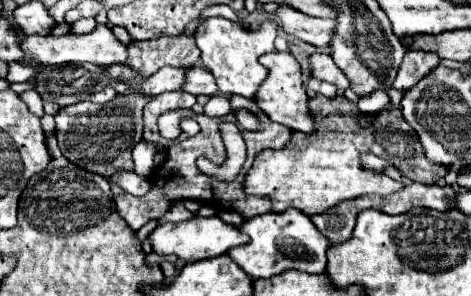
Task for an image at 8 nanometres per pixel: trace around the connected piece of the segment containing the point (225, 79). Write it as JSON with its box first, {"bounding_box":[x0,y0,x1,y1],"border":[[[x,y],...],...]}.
{"bounding_box":[194,18,278,96],"border":[[[208,18],[202,22],[194,34],[198,48],[202,50],[202,62],[206,70],[212,72],[216,78],[218,90],[222,94],[246,94],[256,96],[258,86],[268,76],[268,68],[258,62],[258,58],[266,52],[274,52],[274,38],[276,38],[278,26],[274,20],[262,22],[256,30],[242,28],[240,24],[226,20],[226,18]]]}

